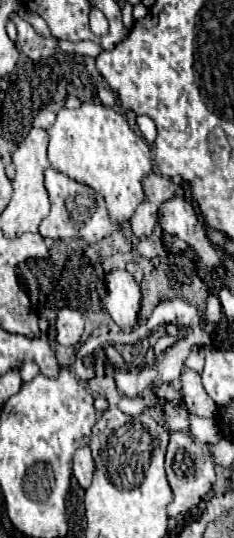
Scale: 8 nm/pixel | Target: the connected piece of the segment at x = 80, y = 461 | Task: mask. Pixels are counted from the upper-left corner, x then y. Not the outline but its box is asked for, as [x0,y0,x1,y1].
[73,445,95,489]

